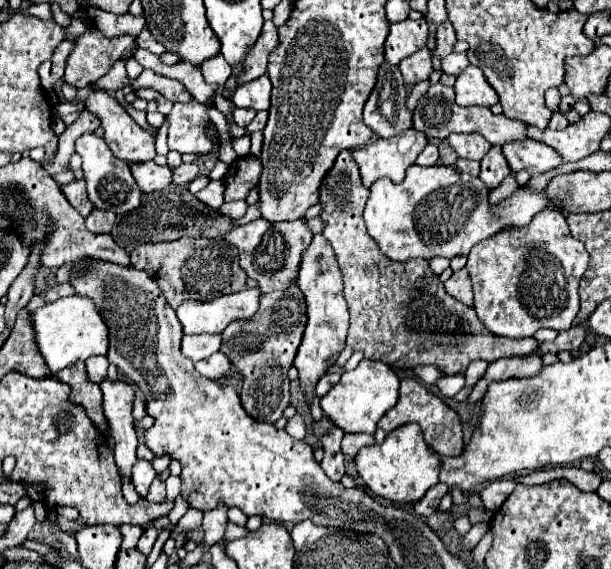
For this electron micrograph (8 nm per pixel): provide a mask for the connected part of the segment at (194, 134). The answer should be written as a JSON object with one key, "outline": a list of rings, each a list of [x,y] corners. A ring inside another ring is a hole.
{"outline":[[[197,101],[191,103],[174,103],[169,119],[169,149],[179,153],[209,153],[213,149],[211,139],[205,135],[205,125],[209,121],[207,117],[207,105],[201,105]]]}

